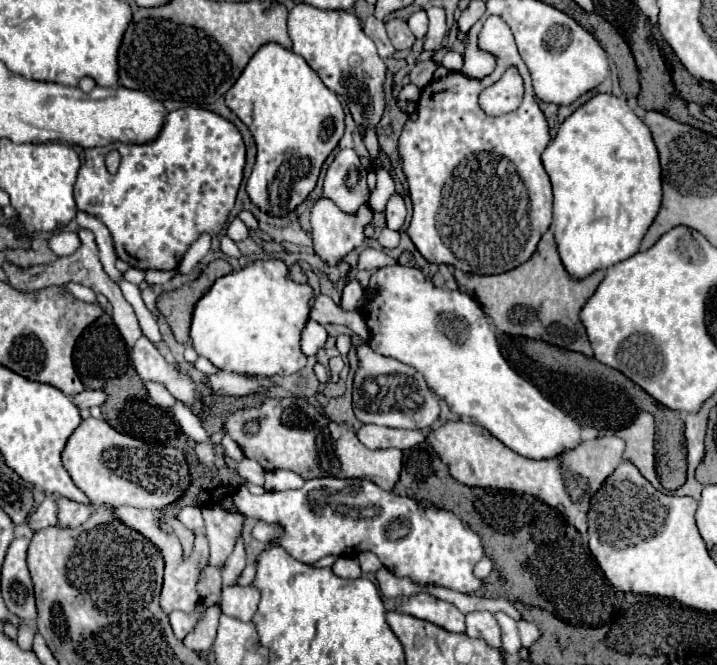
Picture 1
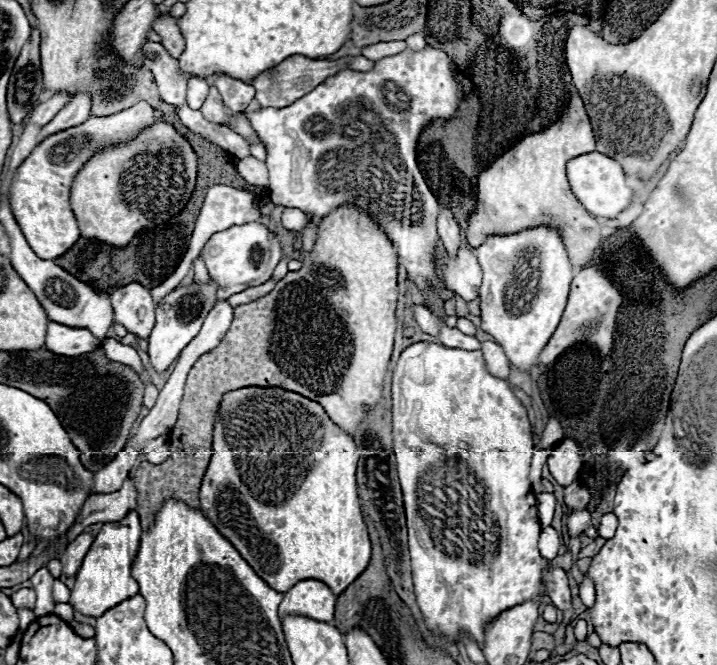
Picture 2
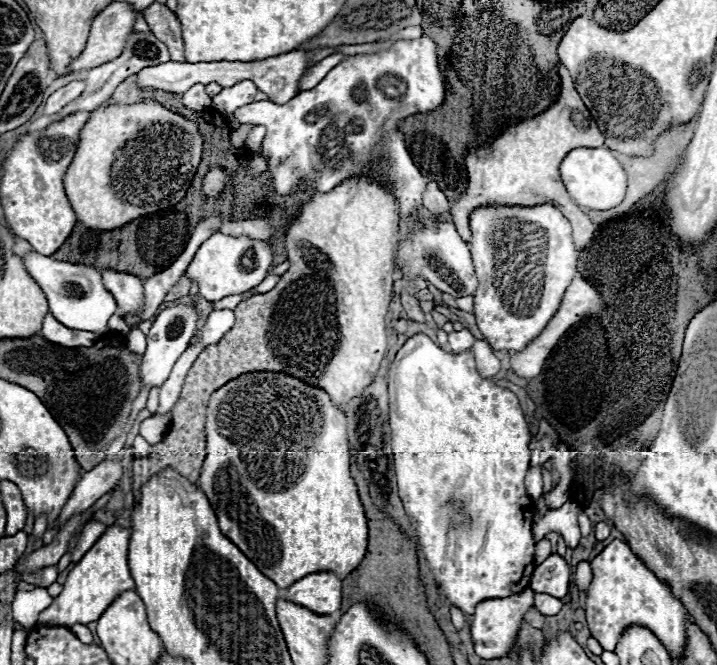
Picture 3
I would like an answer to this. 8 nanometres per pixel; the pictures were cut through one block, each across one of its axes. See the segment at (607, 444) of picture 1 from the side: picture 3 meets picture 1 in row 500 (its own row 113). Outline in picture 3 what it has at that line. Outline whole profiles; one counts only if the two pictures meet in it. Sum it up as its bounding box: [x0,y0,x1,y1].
[450,64,604,250]

